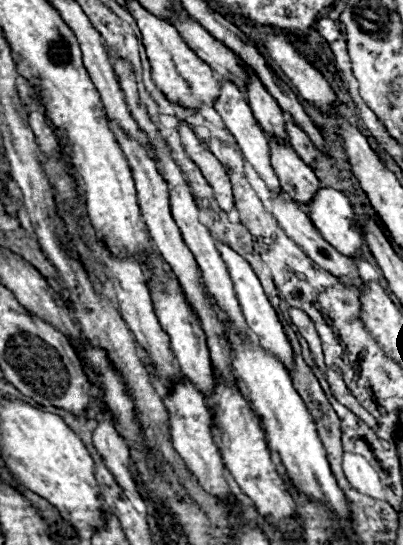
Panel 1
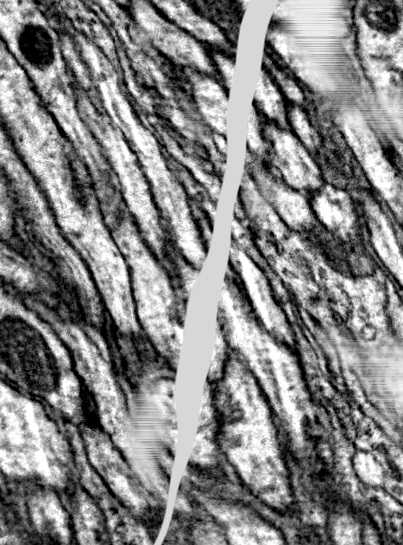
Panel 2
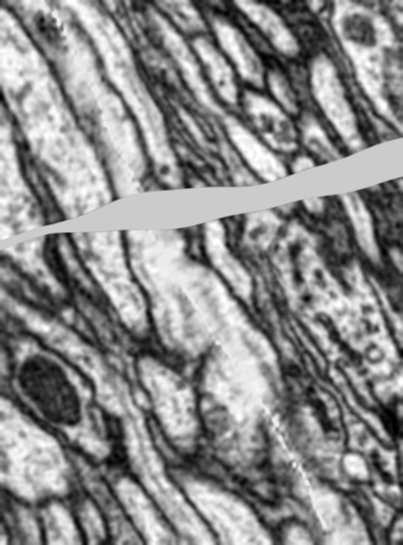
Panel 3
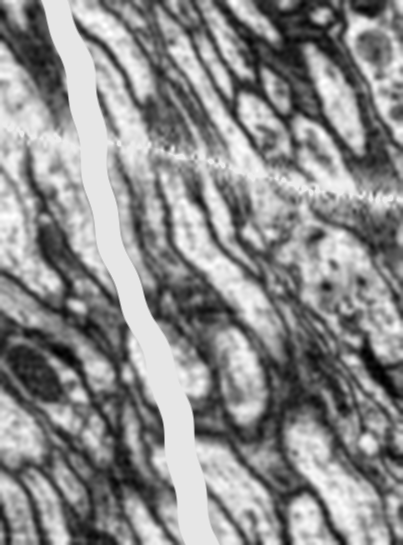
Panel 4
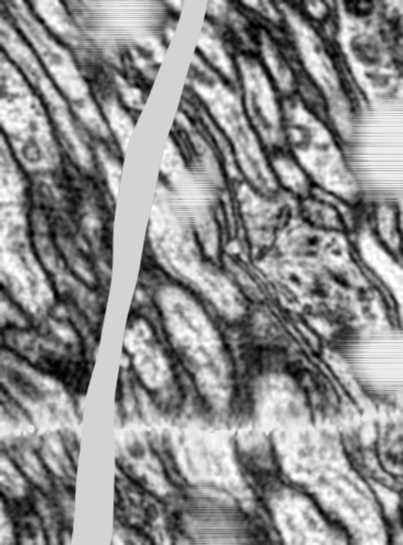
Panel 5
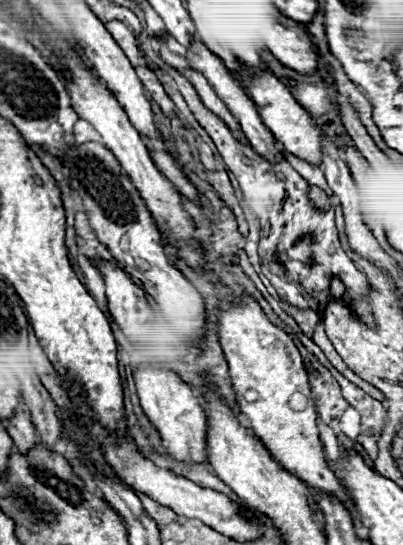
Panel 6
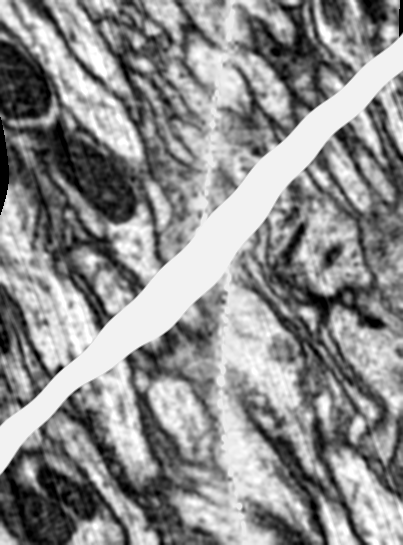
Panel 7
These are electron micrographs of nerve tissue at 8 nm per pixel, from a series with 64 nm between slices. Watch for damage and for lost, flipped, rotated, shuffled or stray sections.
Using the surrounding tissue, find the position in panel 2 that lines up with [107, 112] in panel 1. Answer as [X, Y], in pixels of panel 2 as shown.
[87, 109]

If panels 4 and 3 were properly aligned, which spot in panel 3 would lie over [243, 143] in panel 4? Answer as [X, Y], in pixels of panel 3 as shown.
[243, 127]

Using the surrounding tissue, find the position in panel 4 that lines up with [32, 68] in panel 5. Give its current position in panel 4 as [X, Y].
[45, 73]

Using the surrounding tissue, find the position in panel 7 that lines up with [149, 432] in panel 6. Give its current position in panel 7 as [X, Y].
[157, 449]

